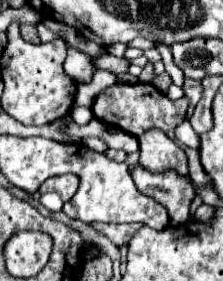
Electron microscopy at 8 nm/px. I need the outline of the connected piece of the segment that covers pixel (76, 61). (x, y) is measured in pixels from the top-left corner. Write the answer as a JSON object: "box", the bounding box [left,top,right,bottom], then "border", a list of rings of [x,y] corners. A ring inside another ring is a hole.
{"box":[63,48,93,84],"border":[[[69,48],[69,52],[67,52],[63,68],[71,78],[75,78],[75,80],[79,80],[83,84],[87,84],[91,80],[91,74],[93,74],[91,58],[87,54],[79,52],[79,50],[73,50],[73,48]]]}

